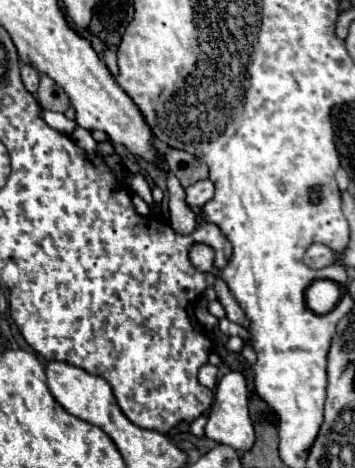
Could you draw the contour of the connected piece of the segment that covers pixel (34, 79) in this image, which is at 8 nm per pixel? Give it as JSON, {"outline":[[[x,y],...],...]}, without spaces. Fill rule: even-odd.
{"outline":[[[21,66],[21,78],[23,84],[27,88],[27,92],[37,94],[37,86],[39,86],[39,72],[33,66]]]}

